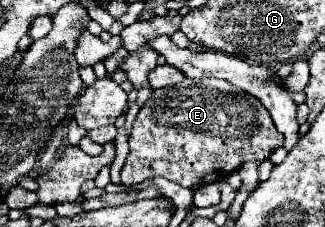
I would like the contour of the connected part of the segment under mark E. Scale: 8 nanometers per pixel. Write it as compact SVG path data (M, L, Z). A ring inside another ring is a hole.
M185 78L173 88L153 92L151 98L141 106L131 126L129 154L121 168L121 182L125 186L133 186L143 180L163 176L183 188L197 188L207 182L225 180L229 174L239 170L243 162L269 158L269 154L279 146L283 146L283 134L275 128L267 108L255 96L249 96L241 88L235 88L219 78ZM235 132L245 132L245 136L239 138Z

